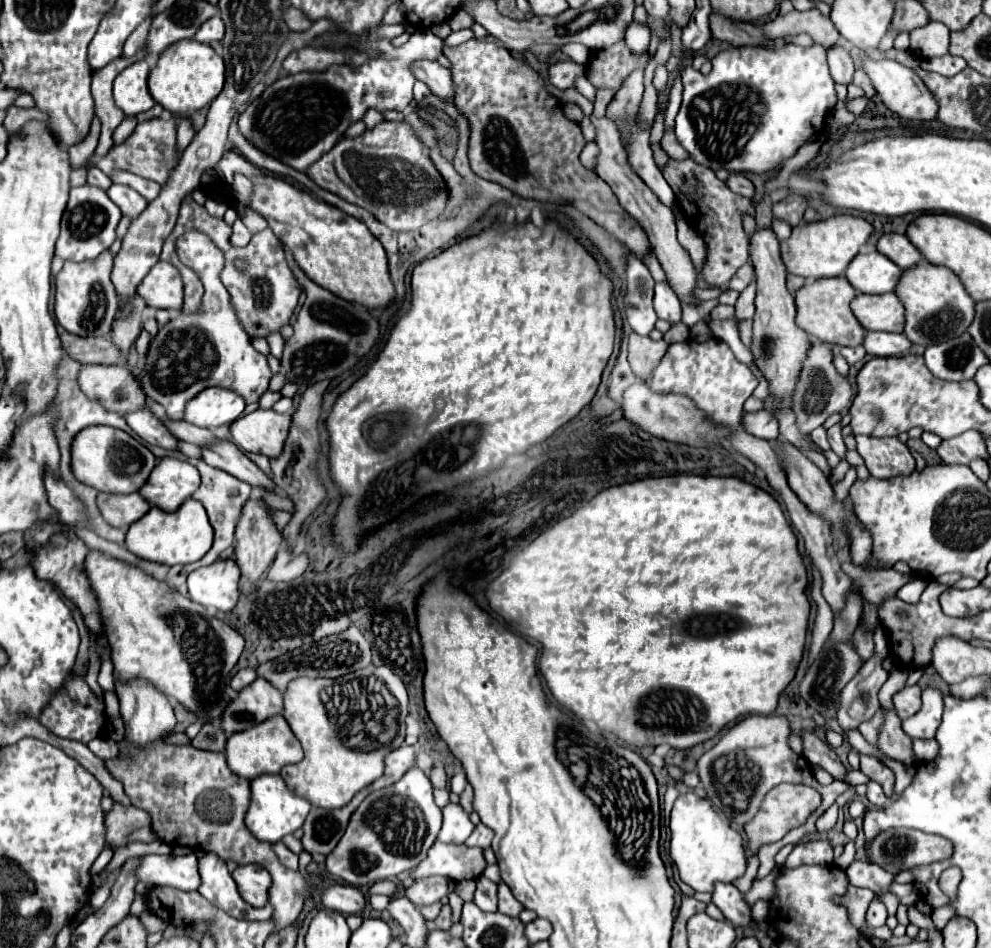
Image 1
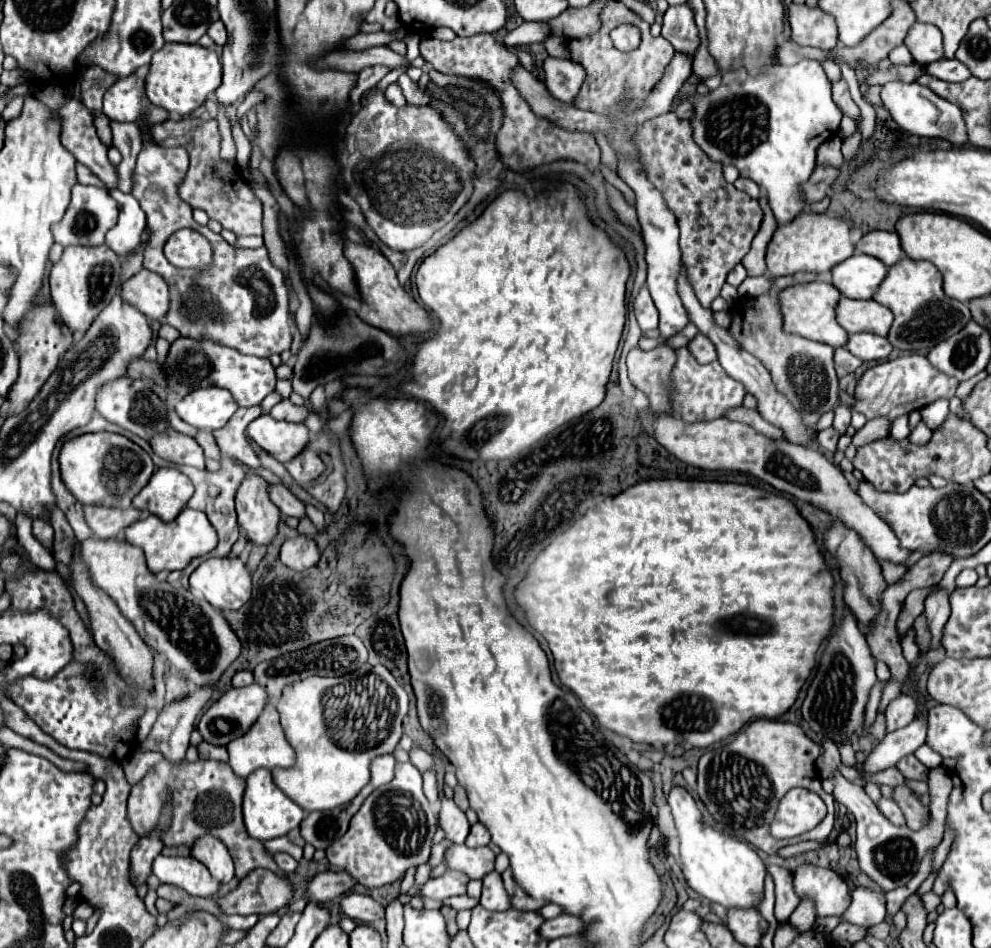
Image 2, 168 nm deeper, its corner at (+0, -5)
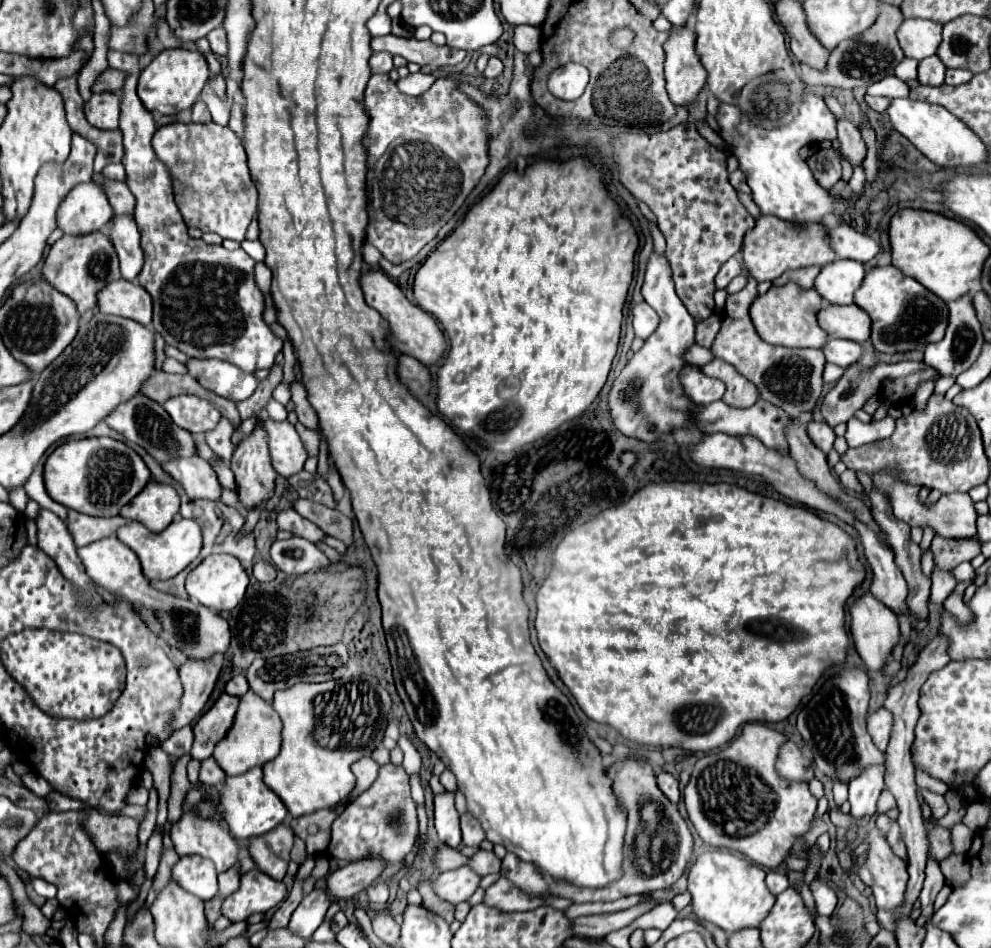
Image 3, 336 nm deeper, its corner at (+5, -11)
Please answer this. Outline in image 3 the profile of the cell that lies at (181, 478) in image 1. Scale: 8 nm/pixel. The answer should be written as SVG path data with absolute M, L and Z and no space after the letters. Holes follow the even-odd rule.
M150 481L138 497L134 497L120 515L130 521L138 521L154 533L164 531L180 509L180 497L168 483Z

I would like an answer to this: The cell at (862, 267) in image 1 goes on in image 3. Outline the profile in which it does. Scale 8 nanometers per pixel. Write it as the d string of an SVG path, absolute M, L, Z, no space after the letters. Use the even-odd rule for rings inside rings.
M836 259L832 265L824 265L814 281L814 289L824 301L834 305L850 305L854 291L864 279L864 267L858 261Z

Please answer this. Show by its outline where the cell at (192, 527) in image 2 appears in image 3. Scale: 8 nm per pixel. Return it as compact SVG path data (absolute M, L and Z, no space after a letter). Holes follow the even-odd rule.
M176 519L160 533L152 533L144 525L130 521L118 529L118 539L138 555L142 563L142 571L150 581L176 577L184 567L188 567L198 557L202 549L202 533L196 521L192 519Z

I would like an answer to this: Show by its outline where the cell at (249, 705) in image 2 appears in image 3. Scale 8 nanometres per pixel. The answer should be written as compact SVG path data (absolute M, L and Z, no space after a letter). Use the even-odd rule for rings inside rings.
M222 693L220 699L194 723L194 745L190 751L192 759L204 761L212 755L216 743L232 727L236 709L238 699L228 693Z

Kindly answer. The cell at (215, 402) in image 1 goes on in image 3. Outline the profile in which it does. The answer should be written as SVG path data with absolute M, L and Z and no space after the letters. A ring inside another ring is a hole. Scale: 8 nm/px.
M178 395L164 403L164 409L176 425L190 433L206 433L220 421L220 411L206 399L196 395Z

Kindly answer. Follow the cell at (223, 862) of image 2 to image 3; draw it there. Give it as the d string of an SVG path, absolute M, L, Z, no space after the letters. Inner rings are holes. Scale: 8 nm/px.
M182 813L182 817L172 825L170 829L170 839L174 843L174 849L176 853L182 857L182 855L192 855L192 853L200 853L202 857L208 857L214 861L216 865L216 871L218 873L224 873L228 871L236 861L238 861L238 853L242 851L242 845L230 835L226 823L222 823L220 819L216 817L210 817L210 819L204 819L200 817L198 813Z

